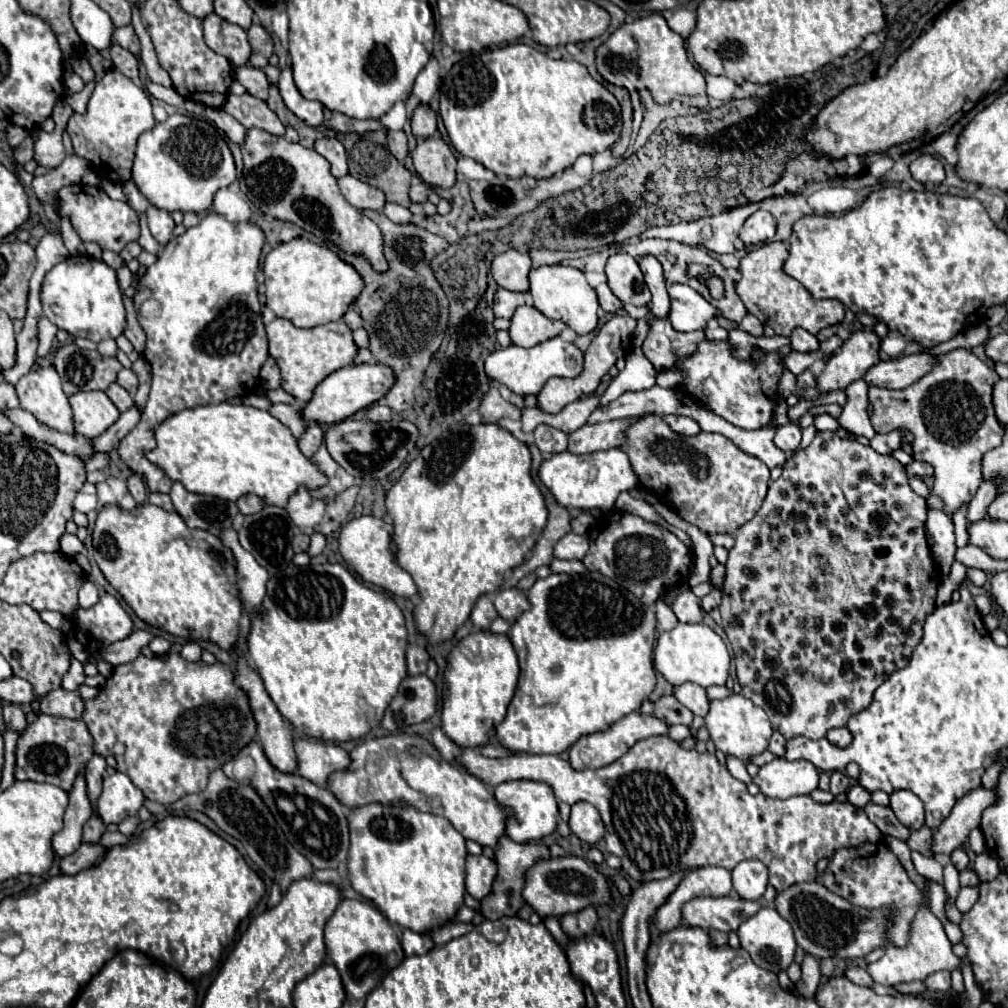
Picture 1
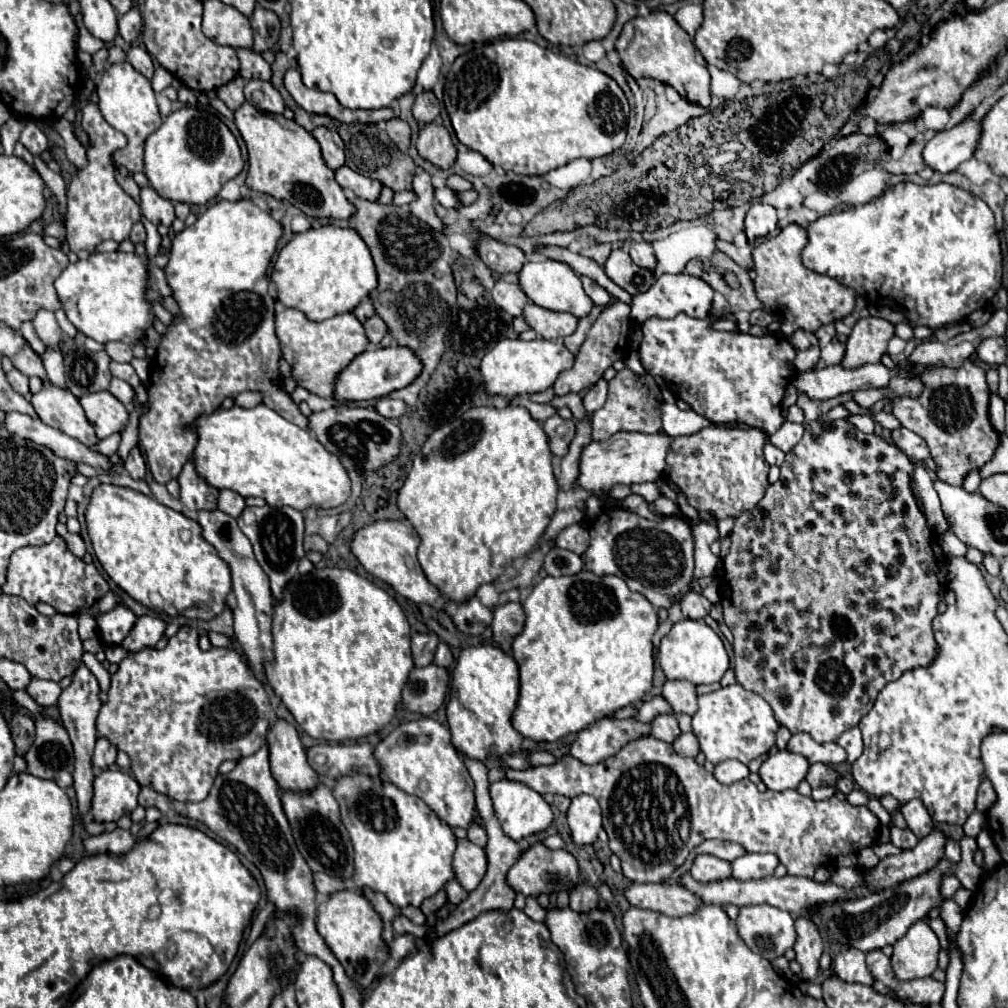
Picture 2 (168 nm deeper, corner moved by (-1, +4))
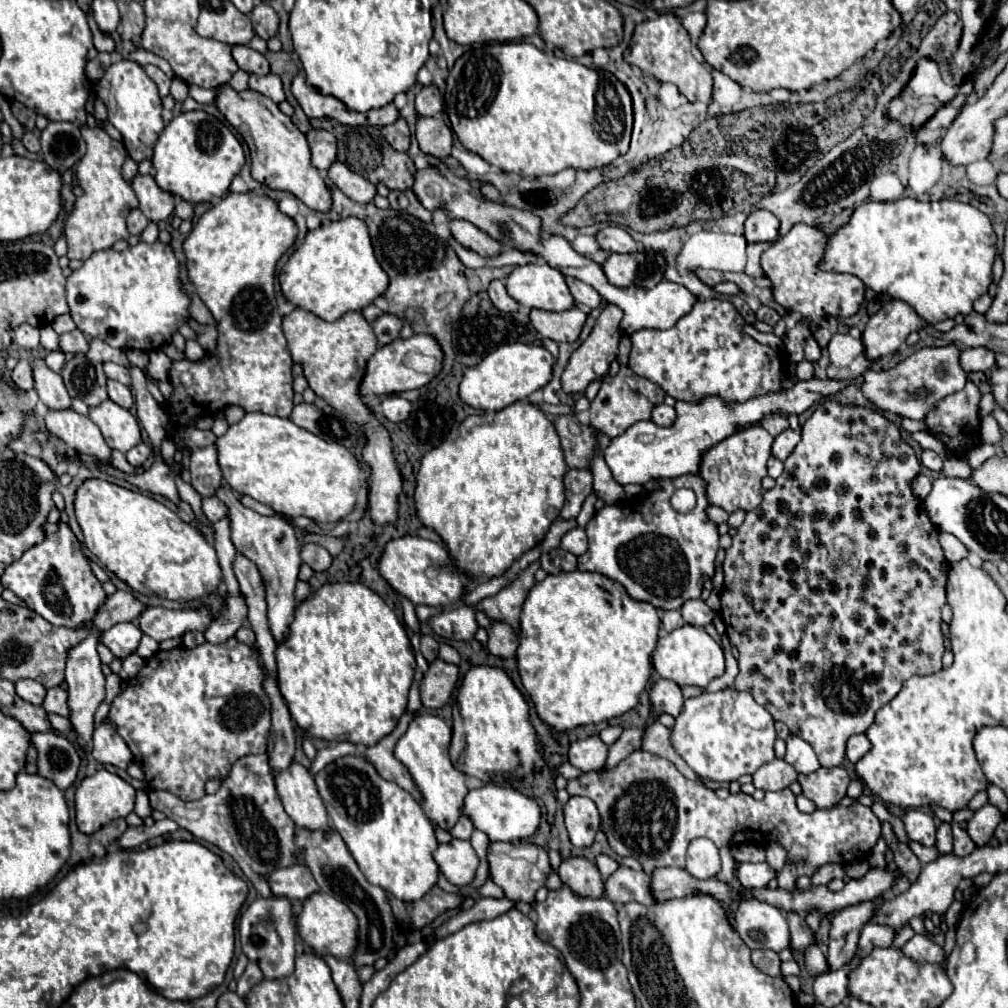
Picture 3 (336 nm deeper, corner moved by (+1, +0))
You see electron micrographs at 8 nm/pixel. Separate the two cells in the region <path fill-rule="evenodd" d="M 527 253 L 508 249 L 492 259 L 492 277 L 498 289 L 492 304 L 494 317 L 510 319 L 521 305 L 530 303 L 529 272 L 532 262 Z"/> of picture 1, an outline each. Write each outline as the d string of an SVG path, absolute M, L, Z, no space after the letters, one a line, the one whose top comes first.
M508 249L492 259L491 269L498 288L528 294L532 262L527 253Z
M498 288L492 304L494 317L510 319L521 305L530 303L529 295Z

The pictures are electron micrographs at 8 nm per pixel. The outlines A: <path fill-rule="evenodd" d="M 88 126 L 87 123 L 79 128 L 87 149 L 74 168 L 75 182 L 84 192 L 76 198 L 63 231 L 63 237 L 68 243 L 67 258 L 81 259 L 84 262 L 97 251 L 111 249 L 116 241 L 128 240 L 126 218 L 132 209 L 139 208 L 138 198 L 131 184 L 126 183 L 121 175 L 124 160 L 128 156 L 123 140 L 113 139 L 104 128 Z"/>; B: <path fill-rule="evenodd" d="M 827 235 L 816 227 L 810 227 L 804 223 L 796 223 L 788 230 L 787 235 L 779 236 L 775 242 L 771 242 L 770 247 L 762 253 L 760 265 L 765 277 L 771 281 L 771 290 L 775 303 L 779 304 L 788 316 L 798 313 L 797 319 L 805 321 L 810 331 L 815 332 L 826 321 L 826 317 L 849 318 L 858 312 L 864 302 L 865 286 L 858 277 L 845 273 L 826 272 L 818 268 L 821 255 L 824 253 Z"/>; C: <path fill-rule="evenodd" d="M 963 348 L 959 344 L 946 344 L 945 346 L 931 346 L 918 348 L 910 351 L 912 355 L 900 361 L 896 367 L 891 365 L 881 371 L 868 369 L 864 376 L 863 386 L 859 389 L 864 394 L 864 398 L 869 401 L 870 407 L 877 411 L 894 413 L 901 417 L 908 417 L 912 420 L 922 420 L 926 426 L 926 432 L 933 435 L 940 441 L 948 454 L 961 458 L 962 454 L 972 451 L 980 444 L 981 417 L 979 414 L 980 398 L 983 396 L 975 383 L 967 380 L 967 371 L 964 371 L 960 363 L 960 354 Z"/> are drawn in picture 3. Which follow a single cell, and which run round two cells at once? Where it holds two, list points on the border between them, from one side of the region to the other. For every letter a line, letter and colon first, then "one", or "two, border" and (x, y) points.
A: one
B: one
C: two, border (967, 380), (960, 390), (942, 397), (921, 419)

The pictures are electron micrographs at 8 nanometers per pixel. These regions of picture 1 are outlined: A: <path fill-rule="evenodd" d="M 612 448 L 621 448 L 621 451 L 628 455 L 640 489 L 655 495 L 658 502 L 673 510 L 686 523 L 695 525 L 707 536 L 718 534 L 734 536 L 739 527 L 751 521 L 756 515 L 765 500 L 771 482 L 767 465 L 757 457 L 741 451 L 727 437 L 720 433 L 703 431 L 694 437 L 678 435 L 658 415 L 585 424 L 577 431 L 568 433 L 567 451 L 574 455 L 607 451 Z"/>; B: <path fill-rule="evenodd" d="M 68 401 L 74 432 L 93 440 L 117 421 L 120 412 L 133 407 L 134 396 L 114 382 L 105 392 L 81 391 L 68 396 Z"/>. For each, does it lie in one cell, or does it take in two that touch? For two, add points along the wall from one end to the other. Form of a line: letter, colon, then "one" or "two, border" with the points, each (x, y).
A: two, border (636, 420), (633, 420), (626, 427), (623, 433), (624, 440), (618, 447)
B: two, border (103, 392), (110, 401), (120, 411)

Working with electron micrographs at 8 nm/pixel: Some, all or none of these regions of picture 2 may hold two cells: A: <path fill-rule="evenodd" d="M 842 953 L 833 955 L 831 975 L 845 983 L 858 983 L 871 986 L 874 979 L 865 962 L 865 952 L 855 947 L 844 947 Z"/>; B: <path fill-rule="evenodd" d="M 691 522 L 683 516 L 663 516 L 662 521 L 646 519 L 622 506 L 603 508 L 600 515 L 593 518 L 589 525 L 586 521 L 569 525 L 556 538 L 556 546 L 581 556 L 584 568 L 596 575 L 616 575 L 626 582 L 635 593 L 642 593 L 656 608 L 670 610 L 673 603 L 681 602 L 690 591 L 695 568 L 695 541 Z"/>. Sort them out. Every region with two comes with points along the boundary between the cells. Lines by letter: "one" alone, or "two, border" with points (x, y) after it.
A: one
B: two, border (589, 525), (588, 545), (581, 553), (581, 556)

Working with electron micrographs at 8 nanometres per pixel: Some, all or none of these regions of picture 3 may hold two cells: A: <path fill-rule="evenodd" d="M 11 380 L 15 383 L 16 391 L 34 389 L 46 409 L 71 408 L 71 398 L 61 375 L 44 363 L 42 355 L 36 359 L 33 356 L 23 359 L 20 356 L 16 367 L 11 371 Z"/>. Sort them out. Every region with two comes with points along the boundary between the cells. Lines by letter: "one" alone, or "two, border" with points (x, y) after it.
A: two, border (30, 357), (28, 361), (31, 367), (33, 388)

